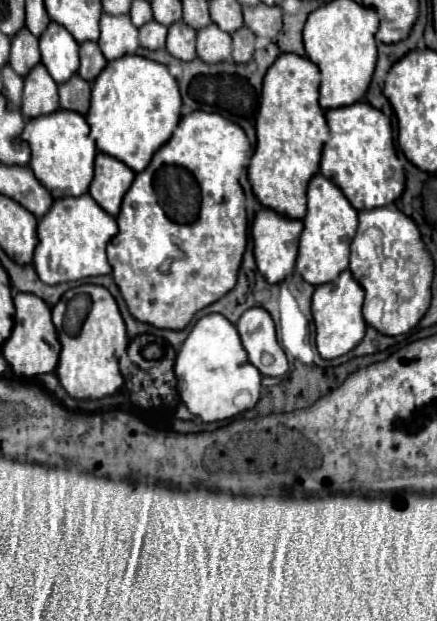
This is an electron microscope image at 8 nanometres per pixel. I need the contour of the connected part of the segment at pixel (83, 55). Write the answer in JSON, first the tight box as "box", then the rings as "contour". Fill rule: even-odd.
{"box":[78,41,106,81],"contour":[[[94,41],[82,43],[80,45],[80,69],[78,69],[78,75],[82,79],[86,79],[86,81],[94,81],[104,67],[106,67],[106,59],[104,59],[100,47]]]}

